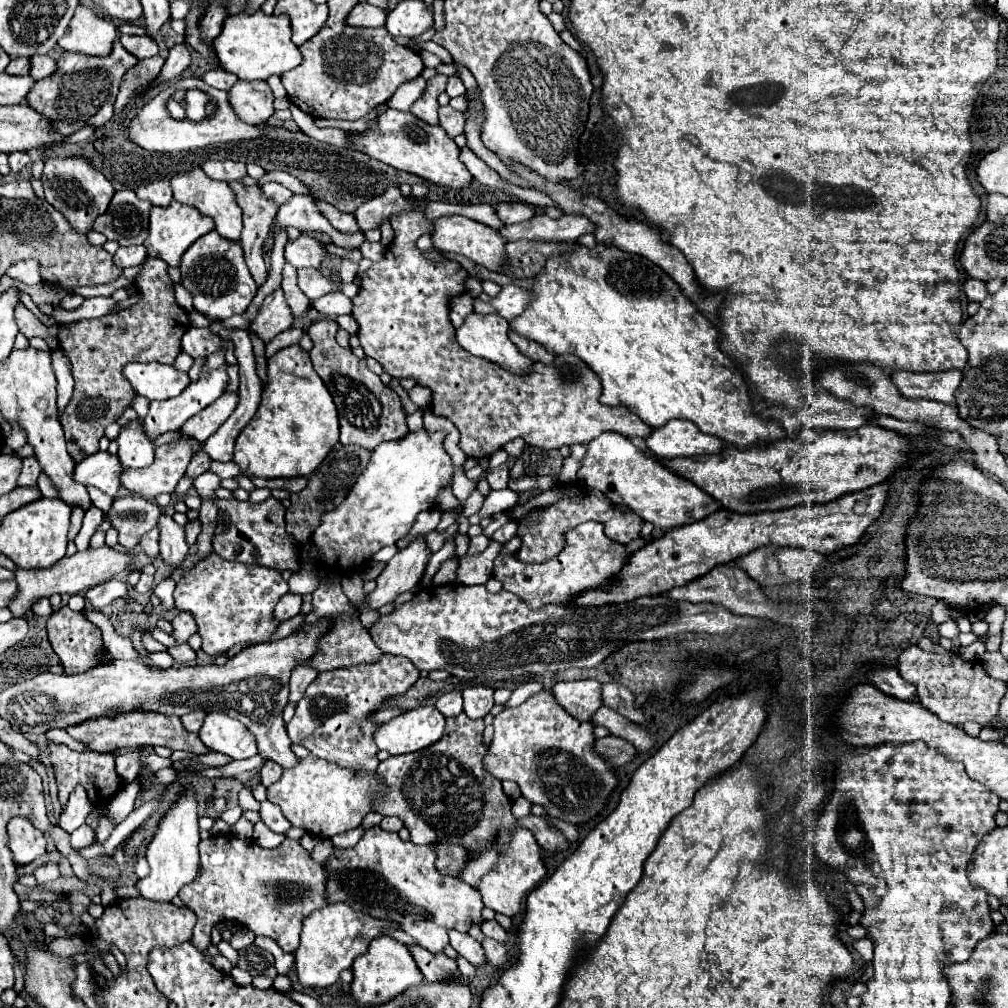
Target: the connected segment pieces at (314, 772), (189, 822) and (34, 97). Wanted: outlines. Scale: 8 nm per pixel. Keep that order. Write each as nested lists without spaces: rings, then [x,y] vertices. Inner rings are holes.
[[[314,754],[298,758],[298,764],[284,770],[282,778],[268,786],[268,800],[280,806],[282,814],[292,826],[304,828],[318,838],[332,838],[336,834],[358,828],[362,818],[374,810],[374,798],[382,796],[386,786],[378,774],[358,776],[354,770],[346,770],[326,762]]]
[[[184,792],[174,808],[164,816],[158,826],[154,840],[146,848],[146,860],[150,864],[150,874],[136,882],[136,890],[144,900],[152,902],[172,902],[174,896],[182,890],[182,886],[194,882],[198,876],[198,814],[196,814],[196,798],[194,792]]]
[[[114,40],[112,54],[106,58],[94,58],[86,54],[70,54],[58,60],[58,70],[52,78],[44,78],[36,82],[32,92],[28,94],[28,104],[38,110],[42,116],[52,120],[52,130],[60,132],[62,136],[70,136],[80,128],[94,124],[104,126],[112,118],[112,106],[118,96],[118,86],[126,70],[130,70],[138,58],[134,58],[120,42]]]

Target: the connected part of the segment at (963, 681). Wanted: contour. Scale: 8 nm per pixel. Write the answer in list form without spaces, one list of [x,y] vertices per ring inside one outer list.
[[[912,644],[902,650],[898,656],[900,676],[916,686],[920,704],[936,714],[942,722],[962,726],[968,720],[986,726],[998,714],[1000,700],[1006,692],[1006,684],[988,676],[980,660],[964,660],[960,656],[944,656],[926,652],[920,646]]]

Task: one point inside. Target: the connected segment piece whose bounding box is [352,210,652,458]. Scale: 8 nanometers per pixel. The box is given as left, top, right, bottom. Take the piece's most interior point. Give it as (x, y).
(402, 307)

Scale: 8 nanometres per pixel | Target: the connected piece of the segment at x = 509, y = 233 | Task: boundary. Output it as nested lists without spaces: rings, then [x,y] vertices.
[[[538,214],[532,220],[504,226],[500,232],[506,240],[578,240],[582,234],[594,234],[594,222],[590,222],[584,214],[564,214],[560,220]]]

